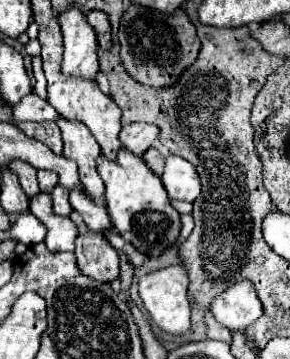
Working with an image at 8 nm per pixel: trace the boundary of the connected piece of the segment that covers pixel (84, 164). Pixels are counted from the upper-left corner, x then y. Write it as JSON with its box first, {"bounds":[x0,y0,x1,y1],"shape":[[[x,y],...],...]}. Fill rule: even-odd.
{"bounds":[57,119,105,207],"shape":[[[59,119],[57,125],[63,133],[63,155],[73,159],[79,167],[79,179],[89,199],[95,205],[105,207],[105,185],[97,173],[97,159],[101,155],[95,137],[81,123],[71,123],[67,119]]]}

